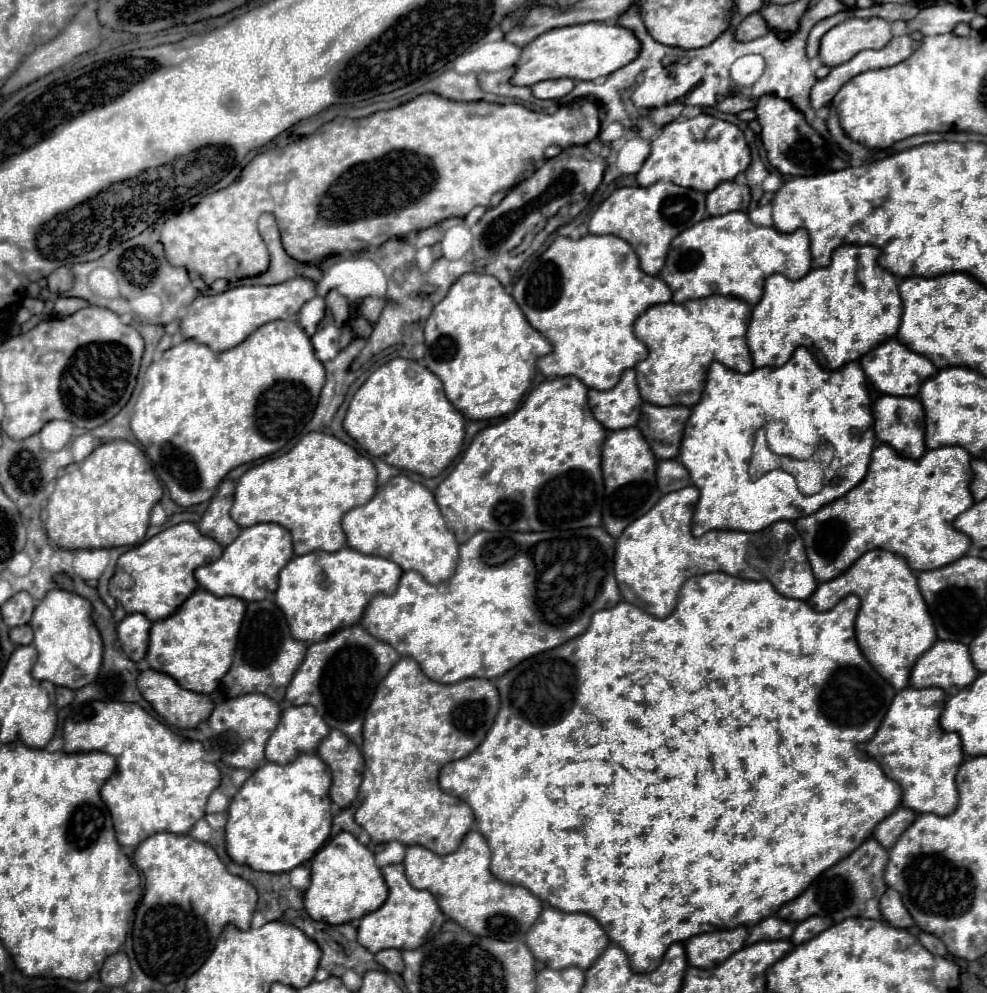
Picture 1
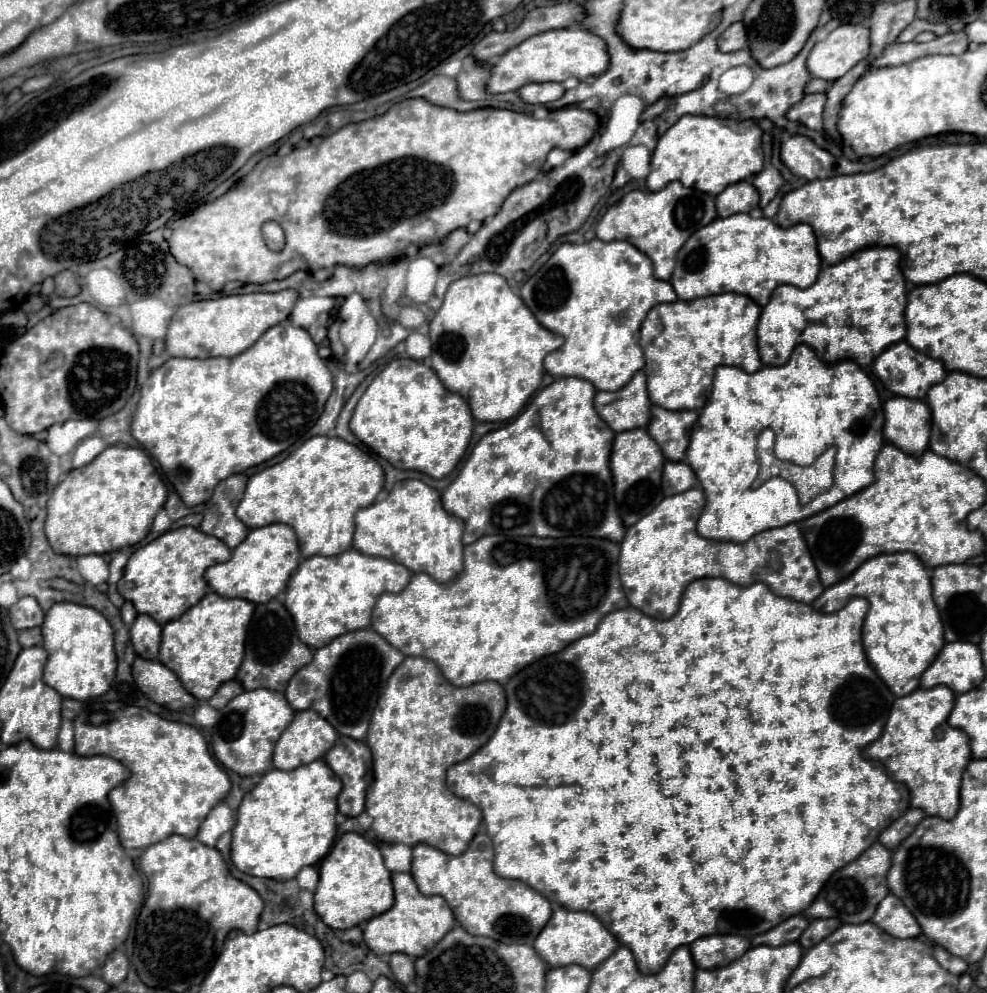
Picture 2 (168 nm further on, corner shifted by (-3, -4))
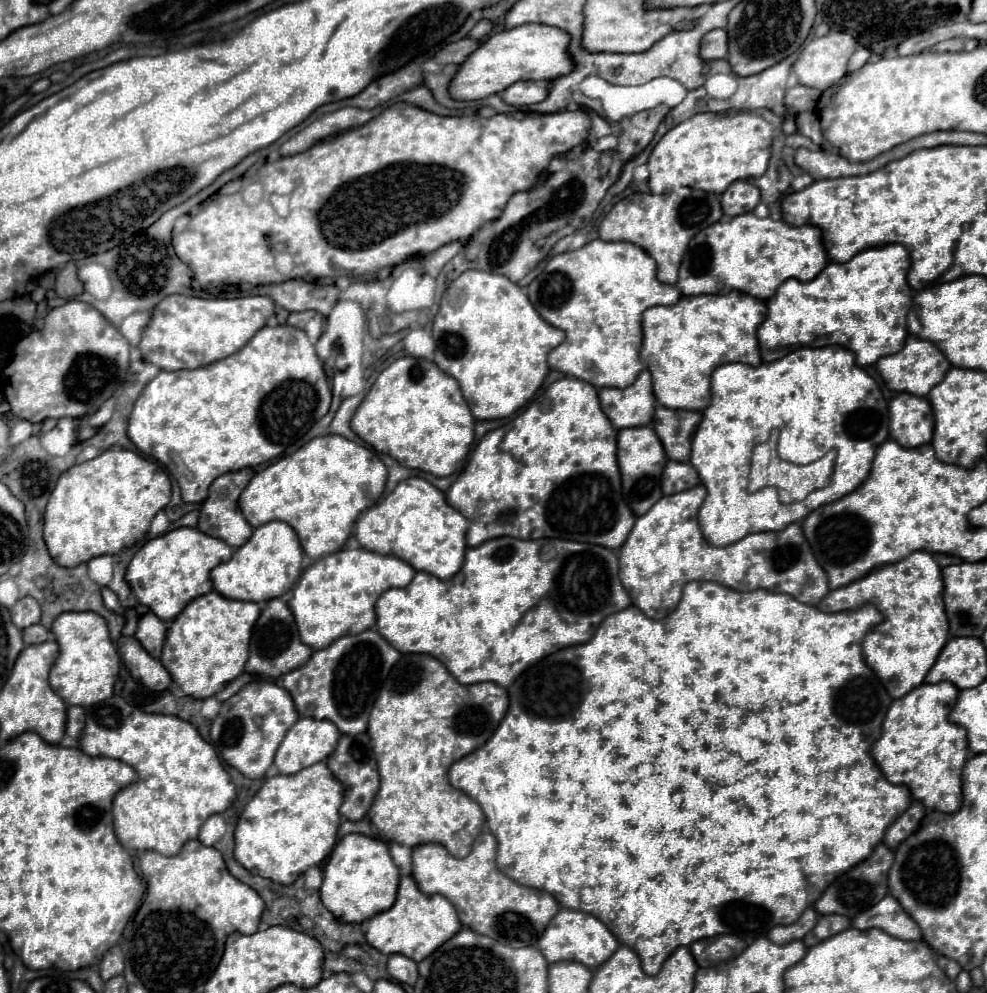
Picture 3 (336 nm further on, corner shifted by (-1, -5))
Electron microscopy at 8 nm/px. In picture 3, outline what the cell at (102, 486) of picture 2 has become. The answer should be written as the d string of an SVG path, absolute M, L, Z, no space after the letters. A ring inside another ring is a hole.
M109 448L93 460L75 464L59 476L55 490L51 492L45 510L45 544L51 558L65 568L75 568L103 554L117 554L123 548L133 546L149 532L151 520L171 500L171 480L161 464L123 448Z

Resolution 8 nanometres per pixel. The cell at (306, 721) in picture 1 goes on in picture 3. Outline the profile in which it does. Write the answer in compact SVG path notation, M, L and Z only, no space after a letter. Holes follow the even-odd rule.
M299 718L275 754L279 774L297 774L307 766L323 762L335 750L339 736L339 728L329 720Z

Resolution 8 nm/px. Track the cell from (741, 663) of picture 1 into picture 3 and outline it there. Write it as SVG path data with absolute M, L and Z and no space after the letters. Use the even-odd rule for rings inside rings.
M689 582L683 588L683 596L681 602L677 604L677 608L663 620L651 620L647 618L637 606L629 606L621 612L615 612L611 616L607 616L603 620L603 624L599 626L599 630L595 632L595 636L579 646L569 646L563 648L547 658L543 658L541 662L537 662L535 666L531 666L529 670L525 670L515 684L509 688L509 712L507 716L501 720L501 726L497 728L497 732L477 750L473 750L471 754L467 754L465 758L457 760L451 768L449 768L449 782L457 788L463 790L467 796L471 796L485 812L487 824L491 834L497 838L499 842L499 850L497 850L497 868L509 876L511 880L523 884L523 886L531 886L537 890L545 890L549 894L553 894L557 898L557 902L565 908L571 910L581 910L587 914L595 914L595 918L599 918L617 938L621 944L633 948L639 958L641 958L641 966L647 974L657 974L663 966L663 962L671 956L671 952L679 946L689 946L701 938L711 938L711 936L719 936L719 934L735 934L741 940L745 940L747 944L751 944L755 938L767 936L767 932L777 926L777 924L793 924L807 906L813 906L823 890L843 872L847 872L849 868L853 868L855 864L863 862L865 858L869 858L871 850L883 840L883 834L887 830L887 826L891 826L891 822L895 822L895 818L899 818L899 814L903 814L903 810L907 810L907 806L911 804L911 792L907 786L897 786L887 782L887 778L881 774L881 770L875 766L869 748L871 744L879 738L881 734L881 724L883 718L889 710L891 704L891 696L887 694L883 682L873 674L873 670L865 664L863 660L863 652L861 652L861 642L865 638L867 632L871 632L877 624L883 622L883 614L873 606L861 606L857 610L845 610L845 612L835 612L835 614L825 614L815 606L807 606L795 598L791 598L789 594L779 594L779 592L771 592L771 590L753 590L753 592L737 592L733 588L725 588L717 582Z

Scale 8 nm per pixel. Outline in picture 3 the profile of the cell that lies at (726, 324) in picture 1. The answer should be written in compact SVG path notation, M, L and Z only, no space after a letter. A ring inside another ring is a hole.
M731 290L729 294L701 294L683 296L673 306L653 306L643 312L643 348L641 360L653 376L653 392L659 404L673 410L705 410L711 402L711 374L723 362L761 364L757 328L767 316L767 304L759 298Z

